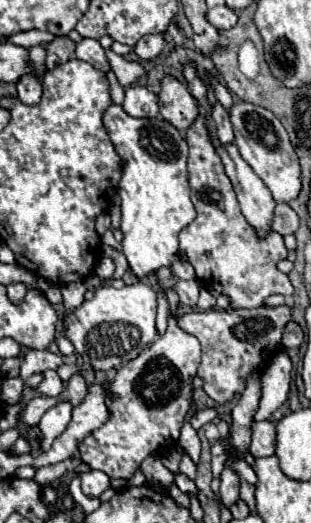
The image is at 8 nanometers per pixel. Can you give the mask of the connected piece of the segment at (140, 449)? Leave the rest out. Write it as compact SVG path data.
M168 289L166 297L170 303L166 333L136 359L122 365L110 381L110 391L116 399L106 399L112 417L80 443L80 459L92 469L104 471L112 479L130 479L148 455L162 455L166 447L180 437L180 427L188 413L192 379L200 365L202 347L196 337L178 327L176 311L180 301L176 293Z

